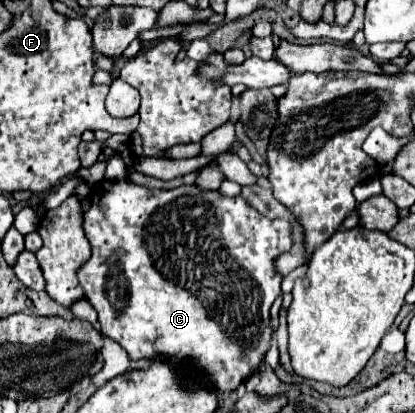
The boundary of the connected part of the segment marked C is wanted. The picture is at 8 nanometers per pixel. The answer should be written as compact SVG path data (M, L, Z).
M101 180L91 190L91 208L83 214L83 230L93 248L93 256L79 270L79 274L77 274L79 282L85 290L87 300L99 314L103 336L121 344L133 360L159 358L159 360L167 360L171 364L177 362L181 368L187 368L191 374L195 374L195 378L201 384L213 388L219 394L237 390L241 384L245 384L251 378L253 372L263 370L261 364L265 360L265 354L271 348L271 338L273 338L269 310L273 306L273 300L281 294L281 274L275 268L275 260L281 254L289 252L289 248L293 246L291 226L287 220L283 220L283 218L271 220L271 218L259 214L245 198L241 198L241 196L227 198L225 194L221 194L217 190L201 190L197 186L181 186L177 190L155 190L155 188L137 186L131 180L119 180L119 182Z

